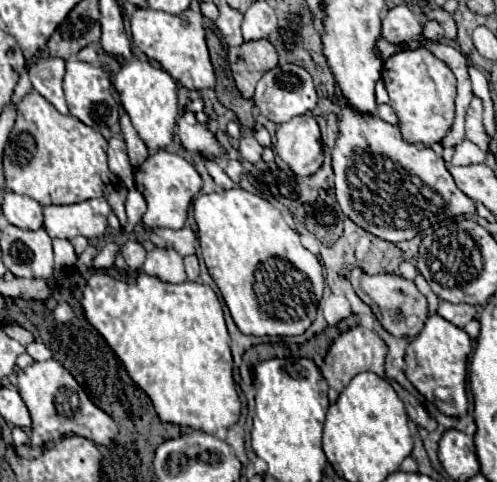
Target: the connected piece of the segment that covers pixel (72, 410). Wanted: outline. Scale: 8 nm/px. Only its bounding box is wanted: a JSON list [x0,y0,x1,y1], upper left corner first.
[18,360,118,446]

